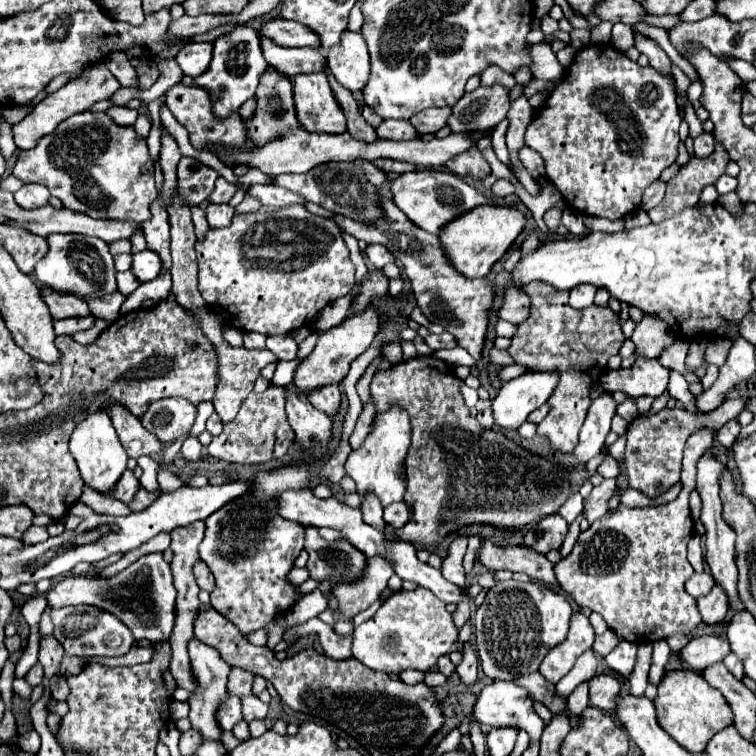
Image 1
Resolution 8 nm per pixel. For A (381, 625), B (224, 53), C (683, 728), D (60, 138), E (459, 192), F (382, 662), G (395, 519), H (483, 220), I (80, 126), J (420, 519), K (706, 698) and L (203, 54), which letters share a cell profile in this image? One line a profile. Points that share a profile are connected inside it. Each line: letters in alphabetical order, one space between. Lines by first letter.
A F
B
C K
D I
E
G
H
J
L

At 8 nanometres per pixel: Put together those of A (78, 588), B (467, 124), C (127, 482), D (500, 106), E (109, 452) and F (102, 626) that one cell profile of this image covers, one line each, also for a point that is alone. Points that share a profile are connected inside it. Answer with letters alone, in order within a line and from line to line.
A
B D
C
E
F

